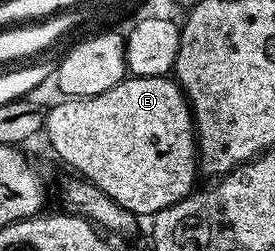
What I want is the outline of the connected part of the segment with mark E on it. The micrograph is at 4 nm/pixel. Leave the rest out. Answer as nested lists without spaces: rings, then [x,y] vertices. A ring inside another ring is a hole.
[[[128,75],[117,86],[105,90],[105,94],[63,98],[58,102],[60,104],[53,105],[51,109],[48,107],[45,112],[45,136],[47,132],[47,140],[51,143],[52,150],[55,151],[73,171],[75,171],[72,173],[78,174],[82,179],[88,180],[90,184],[95,184],[101,190],[105,190],[105,194],[109,194],[109,198],[113,198],[113,202],[125,206],[125,210],[129,210],[135,216],[140,218],[151,218],[154,217],[155,213],[165,210],[169,206],[173,206],[177,202],[181,202],[185,197],[191,195],[193,189],[196,187],[195,172],[197,176],[197,137],[195,135],[195,117],[191,114],[191,106],[187,102],[187,95],[183,93],[183,89],[179,87],[178,83],[176,83],[170,75]]]

